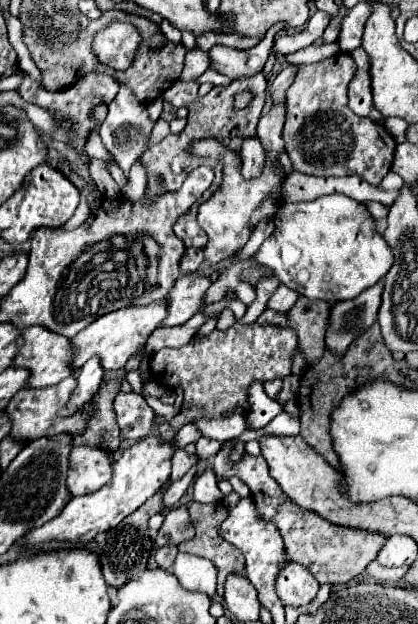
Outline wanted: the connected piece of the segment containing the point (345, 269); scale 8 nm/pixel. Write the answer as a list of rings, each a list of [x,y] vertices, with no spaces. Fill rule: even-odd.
[[[343,193],[323,195],[309,203],[283,203],[275,215],[277,233],[267,239],[255,259],[275,271],[279,281],[307,299],[345,301],[373,287],[391,267],[391,249],[375,231],[363,203]]]

